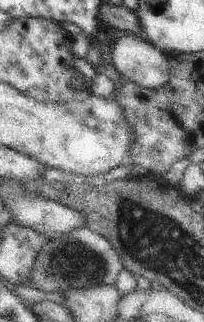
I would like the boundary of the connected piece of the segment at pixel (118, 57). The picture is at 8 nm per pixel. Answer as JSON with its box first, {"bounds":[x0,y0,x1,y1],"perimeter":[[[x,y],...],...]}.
{"bounds":[111,34,170,89],"perimeter":[[[125,34],[117,43],[111,59],[117,71],[130,82],[148,89],[158,89],[170,79],[167,54],[143,37]]]}

